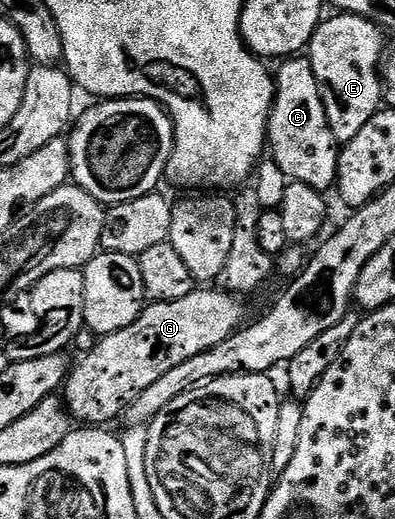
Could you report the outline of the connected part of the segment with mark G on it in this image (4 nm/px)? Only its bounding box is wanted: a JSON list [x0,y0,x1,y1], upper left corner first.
[61,289,244,425]

